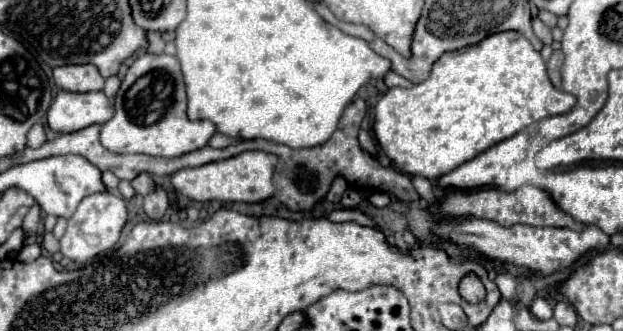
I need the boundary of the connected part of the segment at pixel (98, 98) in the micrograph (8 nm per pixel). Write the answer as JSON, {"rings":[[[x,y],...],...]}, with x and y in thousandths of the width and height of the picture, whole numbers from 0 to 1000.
{"rings":[[[93,275],[80,329],[77,329],[77,384],[96,402],[128,396],[141,378],[164,378],[183,341],[180,311],[167,287],[167,275],[148,281],[116,281]]]}

